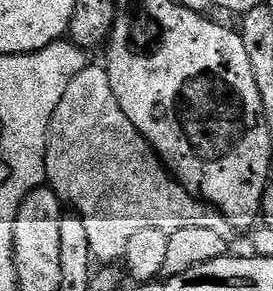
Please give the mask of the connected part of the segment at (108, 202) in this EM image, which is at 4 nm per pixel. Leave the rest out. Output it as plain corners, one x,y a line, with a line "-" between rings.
90,64
78,72
78,76
70,80
70,88
66,88
58,108
54,108
48,129
44,176
61,203
79,214
86,224
90,252
97,263
119,263
126,252
126,244
145,228
159,228
168,235
178,232
178,228
207,228
222,236
222,240
233,241
230,220
226,220
215,206
209,206
188,193
169,173
165,163
160,161
160,155
141,136
138,128
130,124
130,116
122,112
122,104
118,104
118,96
114,96
114,88
110,88
110,76
103,65

